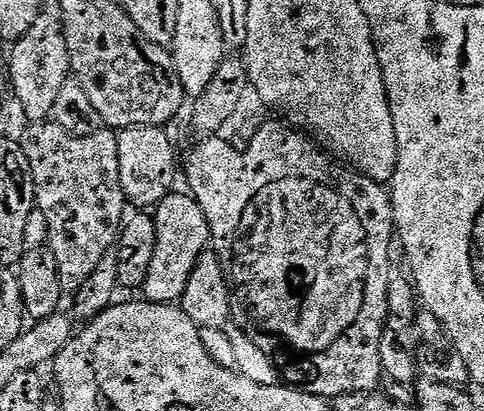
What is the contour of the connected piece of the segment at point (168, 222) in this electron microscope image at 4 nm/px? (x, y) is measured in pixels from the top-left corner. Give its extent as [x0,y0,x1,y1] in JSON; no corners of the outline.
[144,196,212,302]

